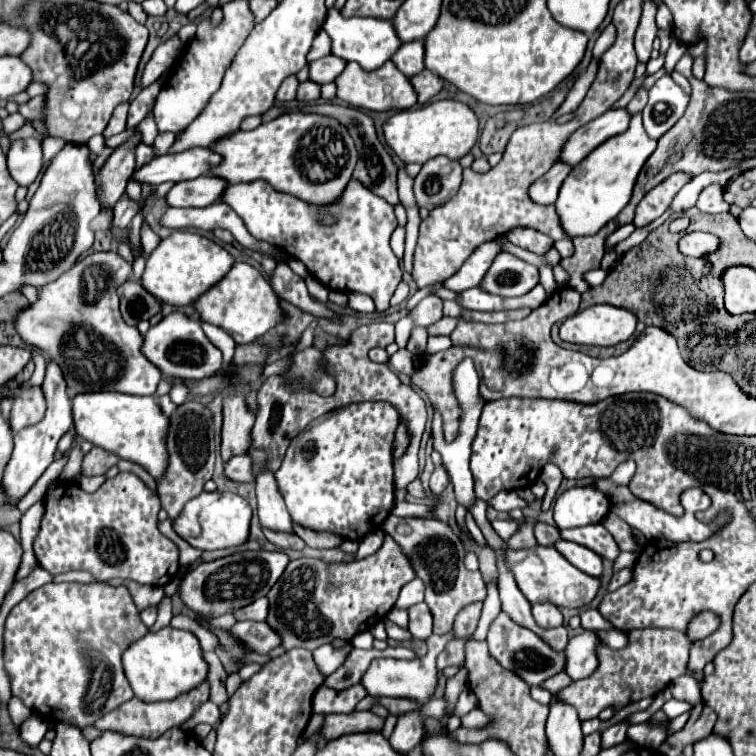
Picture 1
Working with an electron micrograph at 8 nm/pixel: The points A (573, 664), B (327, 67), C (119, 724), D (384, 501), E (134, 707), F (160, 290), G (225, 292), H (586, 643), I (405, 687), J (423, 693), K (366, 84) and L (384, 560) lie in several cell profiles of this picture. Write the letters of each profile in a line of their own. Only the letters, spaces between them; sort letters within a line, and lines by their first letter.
A H
B
C E
D
F
G
I J
K
L

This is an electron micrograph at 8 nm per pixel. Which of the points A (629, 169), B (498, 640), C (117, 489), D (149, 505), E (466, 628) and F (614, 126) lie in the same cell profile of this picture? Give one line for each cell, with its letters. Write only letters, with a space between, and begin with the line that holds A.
A
B
C D
E
F

